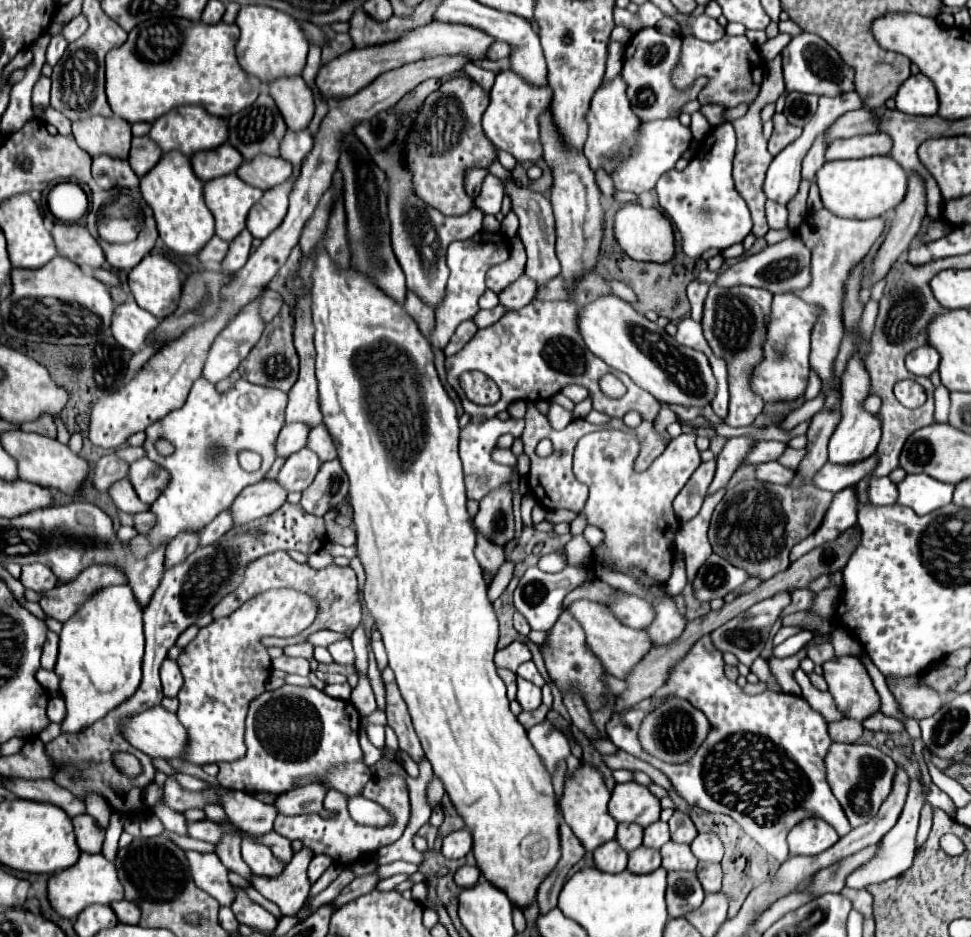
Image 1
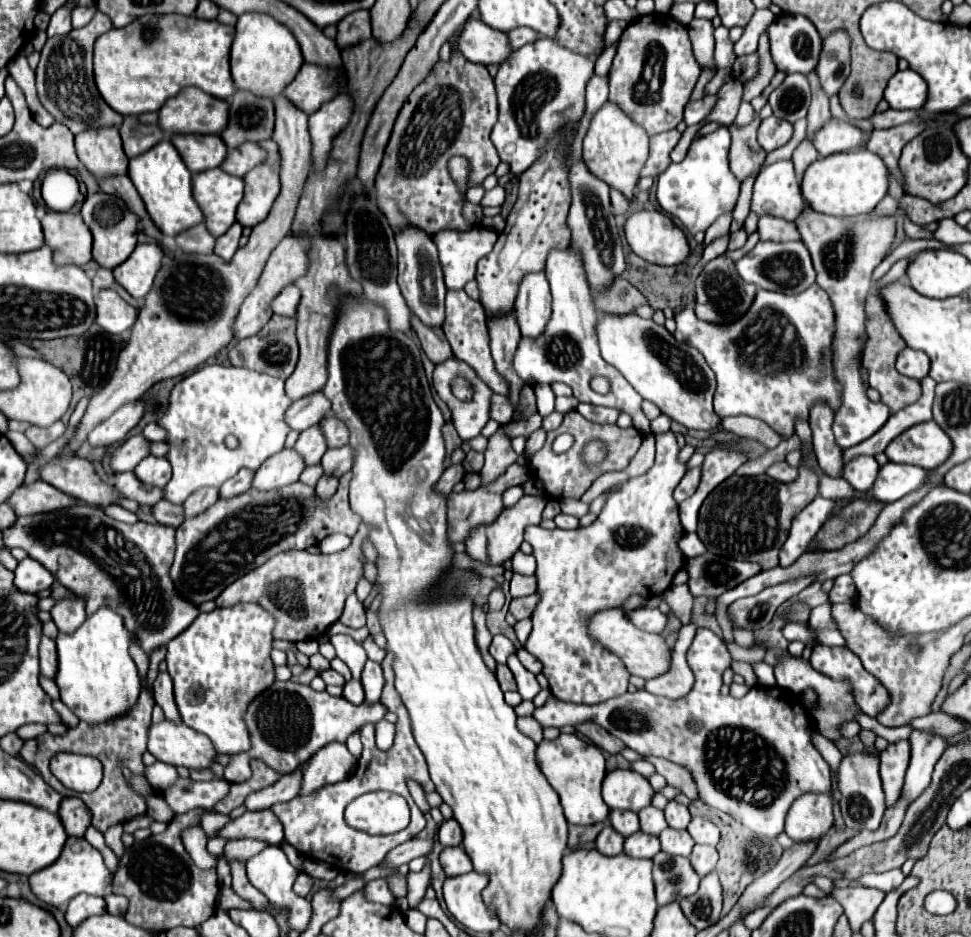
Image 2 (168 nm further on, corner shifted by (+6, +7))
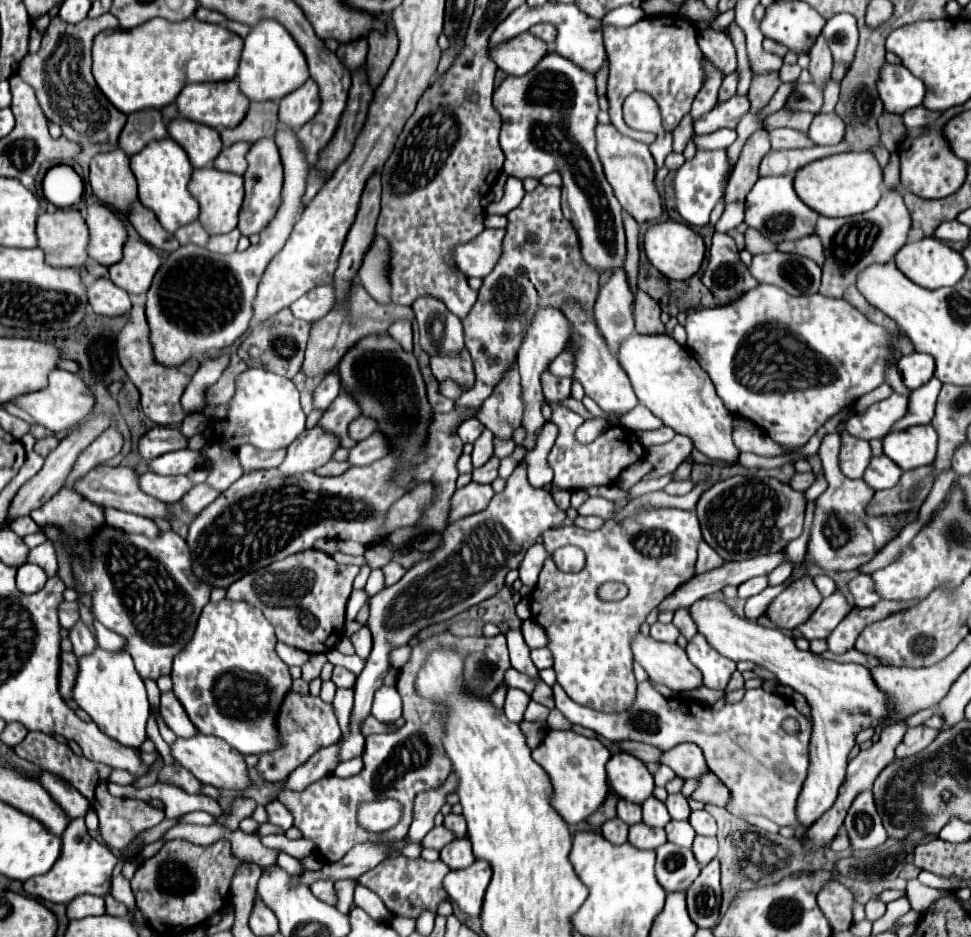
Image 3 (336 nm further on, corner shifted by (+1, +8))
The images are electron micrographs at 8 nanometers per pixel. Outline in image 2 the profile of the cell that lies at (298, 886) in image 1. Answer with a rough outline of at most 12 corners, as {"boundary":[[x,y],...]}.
{"boundary":[[300,872],[292,890],[306,896],[312,886],[312,878]]}

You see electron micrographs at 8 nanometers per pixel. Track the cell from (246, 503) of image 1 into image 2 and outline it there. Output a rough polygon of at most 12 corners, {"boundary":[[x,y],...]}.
{"boundary":[[280,450],[254,474],[252,490],[270,492],[298,480],[304,462]]}

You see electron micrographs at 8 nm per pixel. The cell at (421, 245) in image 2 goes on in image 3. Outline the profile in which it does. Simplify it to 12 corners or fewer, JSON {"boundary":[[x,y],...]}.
{"boundary":[[439,299],[413,303],[429,357],[465,349],[461,319]]}

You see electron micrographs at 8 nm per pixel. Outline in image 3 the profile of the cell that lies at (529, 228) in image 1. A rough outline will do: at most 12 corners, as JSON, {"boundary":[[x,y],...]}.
{"boundary":[[539,309],[519,349],[525,411],[521,447],[535,449],[541,415],[541,371],[565,349],[571,323]]}

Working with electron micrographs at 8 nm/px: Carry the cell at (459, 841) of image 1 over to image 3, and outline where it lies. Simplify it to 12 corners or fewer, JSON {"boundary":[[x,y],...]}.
{"boundary":[[445,815],[445,827],[457,837],[465,837],[463,815]]}

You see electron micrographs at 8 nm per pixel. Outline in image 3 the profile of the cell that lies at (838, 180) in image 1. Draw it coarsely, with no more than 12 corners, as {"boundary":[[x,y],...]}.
{"boundary":[[871,153],[829,155],[793,177],[823,217],[871,211],[883,171]]}

